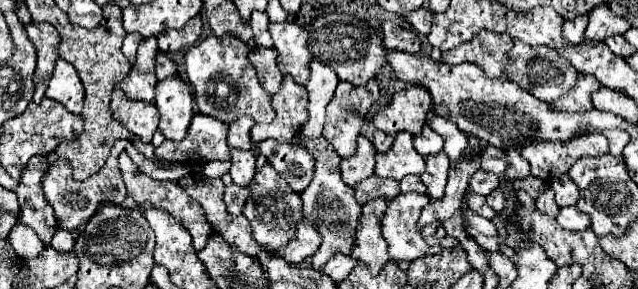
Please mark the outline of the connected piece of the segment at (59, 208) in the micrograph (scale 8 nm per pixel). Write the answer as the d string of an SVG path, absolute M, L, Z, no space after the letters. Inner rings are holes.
M116 141L114 147L112 147L112 153L106 161L106 165L92 177L88 177L86 181L74 181L72 177L72 169L68 163L50 163L48 167L48 175L44 177L42 185L44 185L44 195L48 199L48 203L54 207L54 213L56 213L56 219L58 219L58 225L64 227L64 229L76 229L80 227L82 223L86 223L94 213L98 213L98 209L104 205L104 203L116 203L116 205L122 205L122 201L126 199L126 189L122 185L122 175L120 175L120 167L118 167L118 155L126 151L130 155L130 159L134 161L134 165L138 169L152 169L152 179L166 179L166 181L178 181L180 177L186 175L188 167L184 163L172 163L172 167L162 167L158 163L154 163L152 159L144 157L130 141Z

